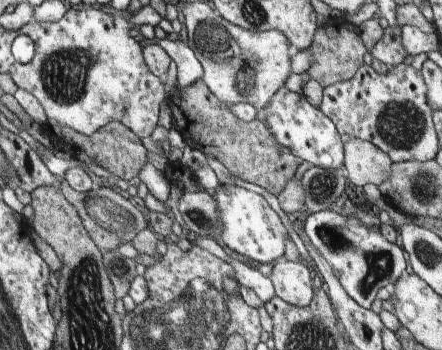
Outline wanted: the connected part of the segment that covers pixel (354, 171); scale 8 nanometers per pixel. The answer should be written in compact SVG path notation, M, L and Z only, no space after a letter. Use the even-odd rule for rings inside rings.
M357 138L344 144L344 166L346 175L353 185L363 187L367 183L373 183L373 185L380 186L386 179L389 179L393 165L395 164L392 158L374 143Z

